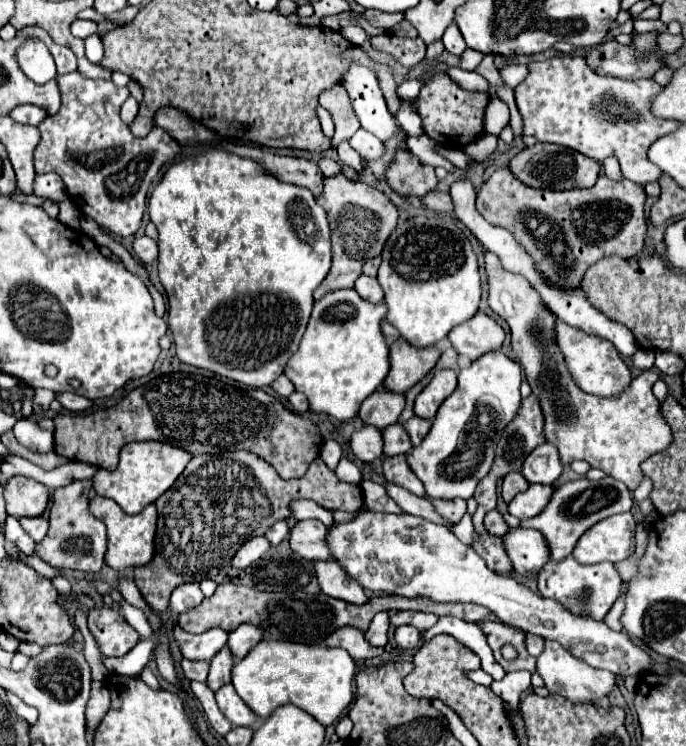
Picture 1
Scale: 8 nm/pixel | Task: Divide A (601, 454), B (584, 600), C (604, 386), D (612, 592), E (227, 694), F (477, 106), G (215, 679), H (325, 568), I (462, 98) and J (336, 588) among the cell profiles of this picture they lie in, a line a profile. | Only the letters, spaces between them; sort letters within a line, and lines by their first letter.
A
B D
C
E
F I
G
H J

